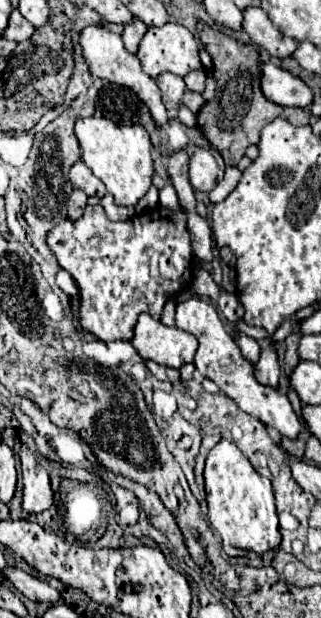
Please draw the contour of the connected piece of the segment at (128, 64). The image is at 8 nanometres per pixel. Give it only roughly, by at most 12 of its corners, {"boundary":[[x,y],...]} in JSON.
{"boundary":[[80,32],[96,78],[132,88],[162,126],[168,116],[156,82],[120,34]]}

